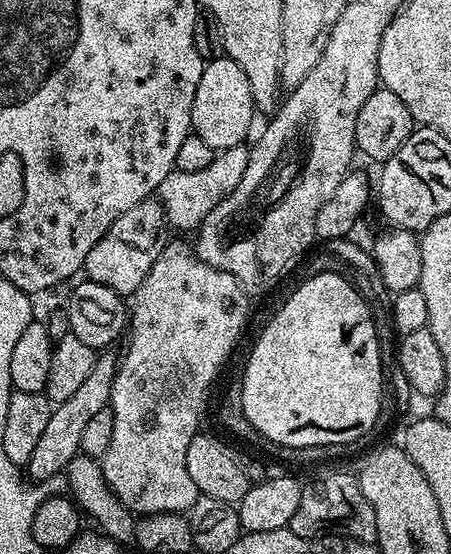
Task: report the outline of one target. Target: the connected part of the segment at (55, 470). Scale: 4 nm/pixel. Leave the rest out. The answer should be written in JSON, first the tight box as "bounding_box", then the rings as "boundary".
{"bounding_box":[27,353,119,479],"boundary":[[[113,353],[98,354],[94,361],[94,367],[84,379],[83,385],[67,401],[53,407],[50,420],[44,428],[43,437],[36,444],[36,448],[32,450],[27,466],[27,475],[29,472],[31,478],[49,479],[52,475],[59,474],[60,471],[62,474],[68,468],[69,462],[79,454],[86,425],[90,423],[91,417],[95,417],[95,413],[99,413],[99,409],[109,405],[111,385],[119,362],[116,354],[114,356],[109,354]]]}

